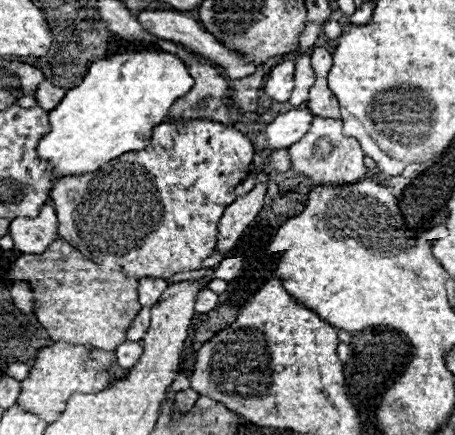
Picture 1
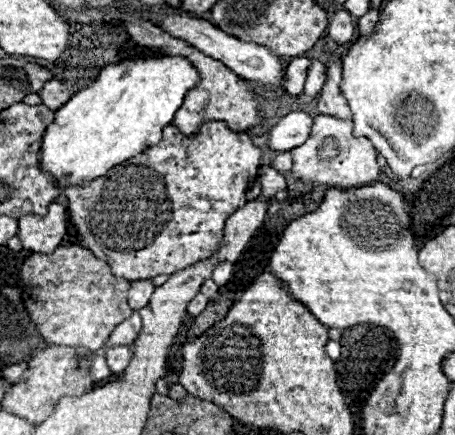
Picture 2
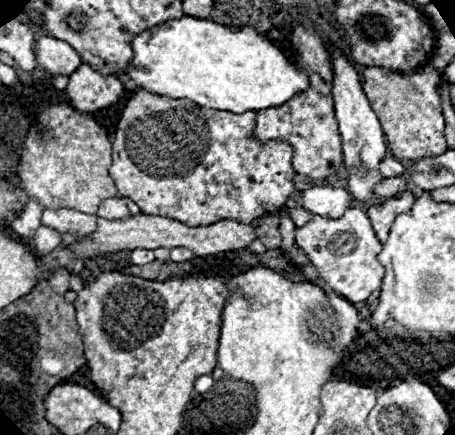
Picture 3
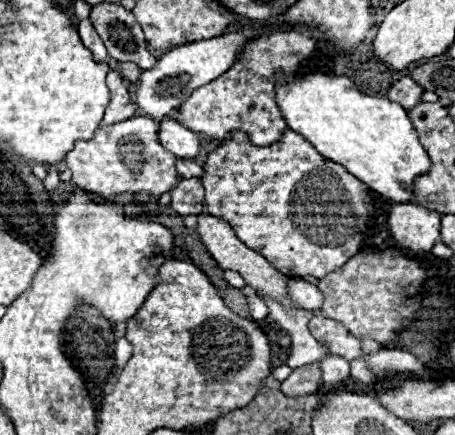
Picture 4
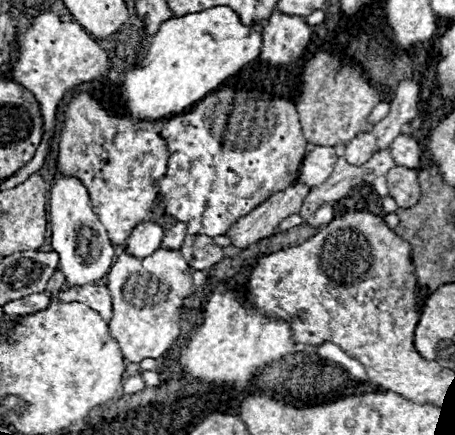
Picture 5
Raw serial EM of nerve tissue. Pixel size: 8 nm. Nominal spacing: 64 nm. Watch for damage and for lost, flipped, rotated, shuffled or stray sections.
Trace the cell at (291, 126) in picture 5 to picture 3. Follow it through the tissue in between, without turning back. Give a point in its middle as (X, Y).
(171, 158)

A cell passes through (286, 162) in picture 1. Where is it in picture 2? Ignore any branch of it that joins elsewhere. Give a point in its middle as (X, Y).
(284, 162)

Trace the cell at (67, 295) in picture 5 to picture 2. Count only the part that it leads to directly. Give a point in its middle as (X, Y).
(331, 102)

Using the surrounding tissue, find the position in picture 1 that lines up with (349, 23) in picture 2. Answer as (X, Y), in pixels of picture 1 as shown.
(339, 24)

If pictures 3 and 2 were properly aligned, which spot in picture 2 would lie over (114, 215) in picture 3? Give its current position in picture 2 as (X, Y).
(148, 299)

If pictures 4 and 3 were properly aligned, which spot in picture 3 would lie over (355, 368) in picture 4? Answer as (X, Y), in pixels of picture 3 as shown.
(30, 227)

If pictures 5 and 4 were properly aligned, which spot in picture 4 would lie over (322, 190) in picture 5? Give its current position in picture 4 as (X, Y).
(277, 303)

